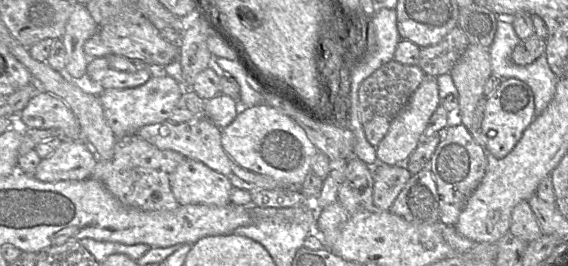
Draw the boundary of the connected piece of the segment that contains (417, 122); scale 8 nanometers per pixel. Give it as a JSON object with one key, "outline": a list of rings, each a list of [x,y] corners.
{"outline":[[[425,74],[419,87],[392,120],[386,135],[377,145],[377,161],[391,166],[402,165],[403,168],[407,169],[406,161],[419,144],[419,138],[424,132],[432,114],[440,105],[440,102],[437,78]]]}

